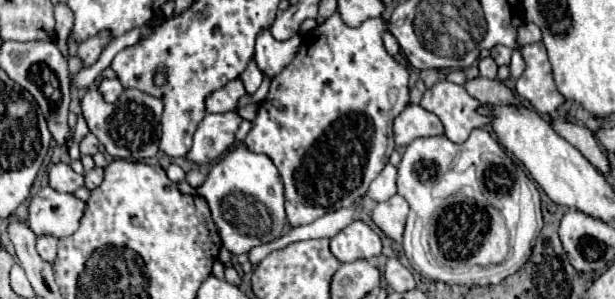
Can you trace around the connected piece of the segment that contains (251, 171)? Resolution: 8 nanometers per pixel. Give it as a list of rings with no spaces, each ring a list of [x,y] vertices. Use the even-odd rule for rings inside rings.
[[[238,146],[212,166],[206,182],[196,192],[208,202],[222,246],[228,252],[246,254],[250,248],[282,236],[282,228],[286,224],[284,186],[278,168],[268,156],[254,154],[246,146]]]

